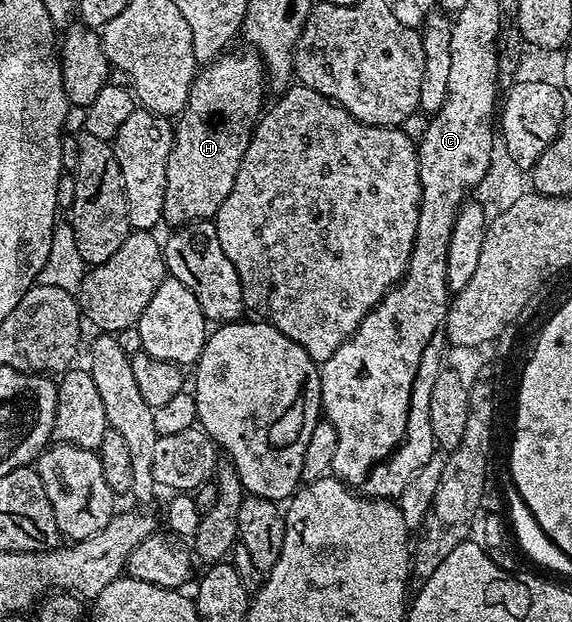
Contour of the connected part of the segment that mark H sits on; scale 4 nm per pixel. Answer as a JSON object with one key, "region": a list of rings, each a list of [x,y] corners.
{"region":[[[223,52],[209,64],[203,64],[194,74],[188,103],[176,118],[174,142],[168,155],[168,179],[164,183],[162,208],[162,221],[170,224],[170,227],[217,218],[224,199],[228,199],[228,191],[232,191],[232,183],[236,183],[236,171],[240,171],[240,163],[244,159],[244,151],[248,151],[254,126],[264,112],[262,100],[266,97],[266,89],[262,86],[262,77],[265,78],[267,72],[263,58],[230,52]]]}

